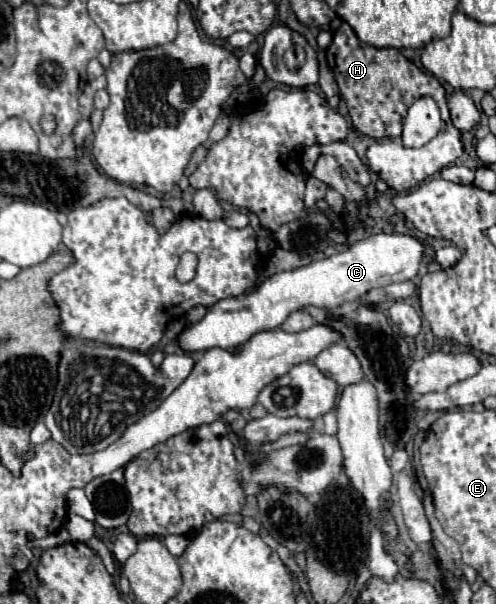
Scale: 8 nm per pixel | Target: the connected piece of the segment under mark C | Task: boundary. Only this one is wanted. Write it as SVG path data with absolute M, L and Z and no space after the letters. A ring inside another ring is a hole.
M398 233L370 235L348 246L340 244L340 252L292 271L276 273L258 285L254 293L218 301L208 309L202 321L188 325L180 333L178 343L184 351L206 351L212 347L236 351L238 345L242 345L254 333L280 327L292 311L304 309L306 305L332 309L346 301L360 299L374 287L386 287L390 283L414 279L424 259L424 251L426 247L418 237Z

